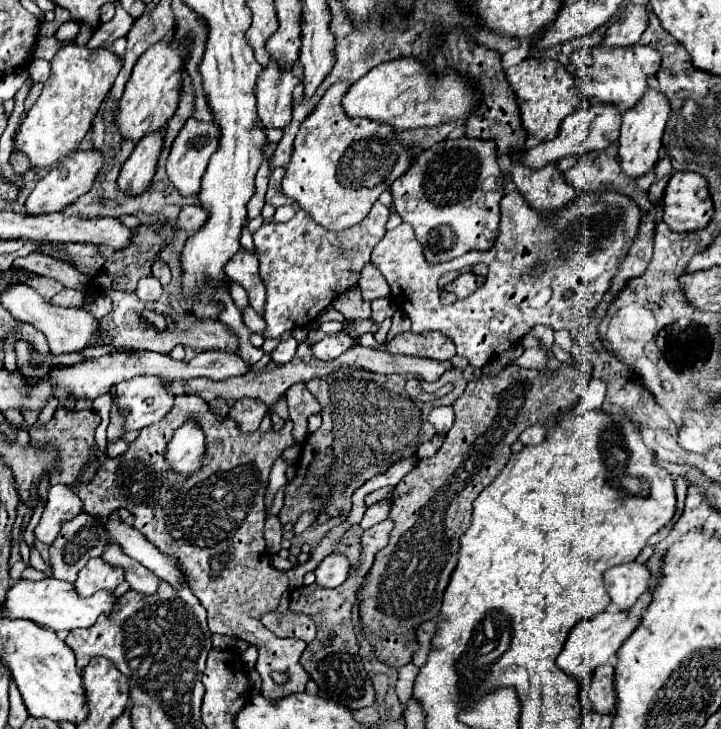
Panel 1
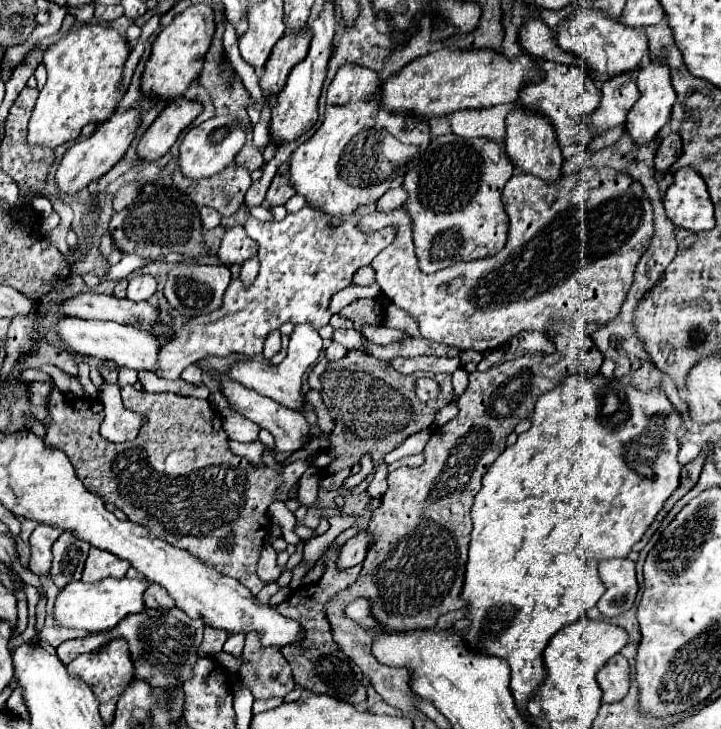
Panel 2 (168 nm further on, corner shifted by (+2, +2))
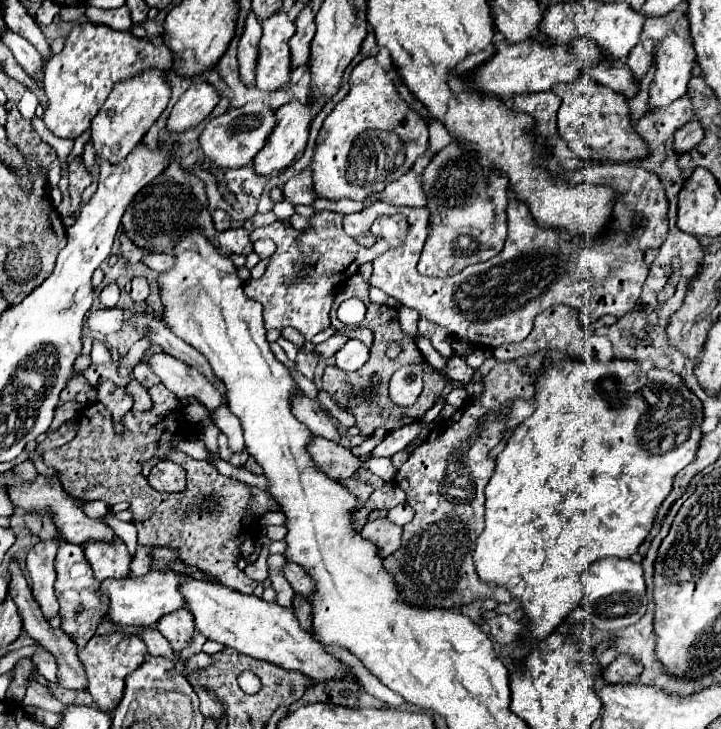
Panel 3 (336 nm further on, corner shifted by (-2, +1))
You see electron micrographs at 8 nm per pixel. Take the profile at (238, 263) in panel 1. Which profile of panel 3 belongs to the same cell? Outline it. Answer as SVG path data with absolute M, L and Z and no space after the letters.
M242 226L228 228L226 232L218 234L218 248L224 254L250 254L252 252L252 242L248 236L248 230Z

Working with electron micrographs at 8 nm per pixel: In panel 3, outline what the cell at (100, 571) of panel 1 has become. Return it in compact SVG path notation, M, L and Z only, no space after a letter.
M114 536L112 542L104 542L104 540L90 542L84 548L84 556L86 556L88 564L92 566L94 578L98 582L106 580L104 576L126 578L130 574L132 556L130 556L126 544L118 536Z

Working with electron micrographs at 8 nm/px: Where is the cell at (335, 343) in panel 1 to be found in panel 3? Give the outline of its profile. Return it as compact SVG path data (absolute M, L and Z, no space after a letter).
M348 340L336 354L336 366L342 370L358 370L368 360L368 348L360 340Z

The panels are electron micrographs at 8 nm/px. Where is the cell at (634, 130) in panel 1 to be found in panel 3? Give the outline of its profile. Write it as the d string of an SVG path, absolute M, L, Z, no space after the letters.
M670 32L656 54L658 70L650 84L650 108L664 108L686 94L696 62L690 36Z

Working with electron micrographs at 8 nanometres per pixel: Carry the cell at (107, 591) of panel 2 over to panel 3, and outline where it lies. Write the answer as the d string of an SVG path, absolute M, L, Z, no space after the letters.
M148 572L140 578L108 578L102 582L98 594L110 598L108 618L120 626L154 626L162 616L176 612L186 606L184 596L180 594L180 586L184 584L184 576L174 572Z

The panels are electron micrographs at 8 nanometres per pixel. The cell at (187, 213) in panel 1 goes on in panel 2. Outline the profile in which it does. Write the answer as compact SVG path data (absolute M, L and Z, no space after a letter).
M202 207L200 209L200 217L202 217L202 227L204 229L212 229L212 227L216 227L220 223L222 215L218 211L214 211L212 207Z

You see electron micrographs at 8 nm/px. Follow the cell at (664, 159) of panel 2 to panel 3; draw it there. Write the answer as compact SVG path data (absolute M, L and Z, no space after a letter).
M692 120L690 124L684 124L682 128L678 128L678 132L674 136L676 152L692 150L702 140L702 136L704 136L704 132L702 132L702 126L698 124L698 120Z

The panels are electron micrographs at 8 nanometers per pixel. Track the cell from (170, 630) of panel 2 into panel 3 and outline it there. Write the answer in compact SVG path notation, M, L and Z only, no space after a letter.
M36 650L32 654L32 662L36 664L36 670L42 678L46 678L48 682L54 682L54 678L56 678L56 660L54 660L54 656L50 656L46 650Z

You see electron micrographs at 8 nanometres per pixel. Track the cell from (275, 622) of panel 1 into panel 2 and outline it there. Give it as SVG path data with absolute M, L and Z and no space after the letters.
M257 632L246 637L246 645L242 657L248 665L240 671L242 681L252 689L256 699L270 699L270 697L284 697L294 689L294 679L288 661L282 655L282 647L264 647Z

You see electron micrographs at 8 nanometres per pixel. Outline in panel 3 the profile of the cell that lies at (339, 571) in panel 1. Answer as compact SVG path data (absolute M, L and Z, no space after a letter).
M378 518L374 522L368 522L362 528L362 536L378 546L382 558L394 554L402 546L402 526L392 524L388 518Z

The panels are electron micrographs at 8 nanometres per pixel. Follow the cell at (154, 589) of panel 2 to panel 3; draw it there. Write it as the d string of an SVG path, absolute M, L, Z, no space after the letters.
M186 608L164 616L156 628L170 642L174 654L180 654L194 638L194 618Z

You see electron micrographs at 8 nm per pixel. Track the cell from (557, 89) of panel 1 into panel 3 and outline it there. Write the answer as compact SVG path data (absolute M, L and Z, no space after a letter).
M578 78L572 84L556 84L552 92L562 98L562 106L557 112L558 134L582 160L630 162L642 160L650 154L644 138L638 136L634 124L630 122L630 108L622 94L598 84L592 78Z

